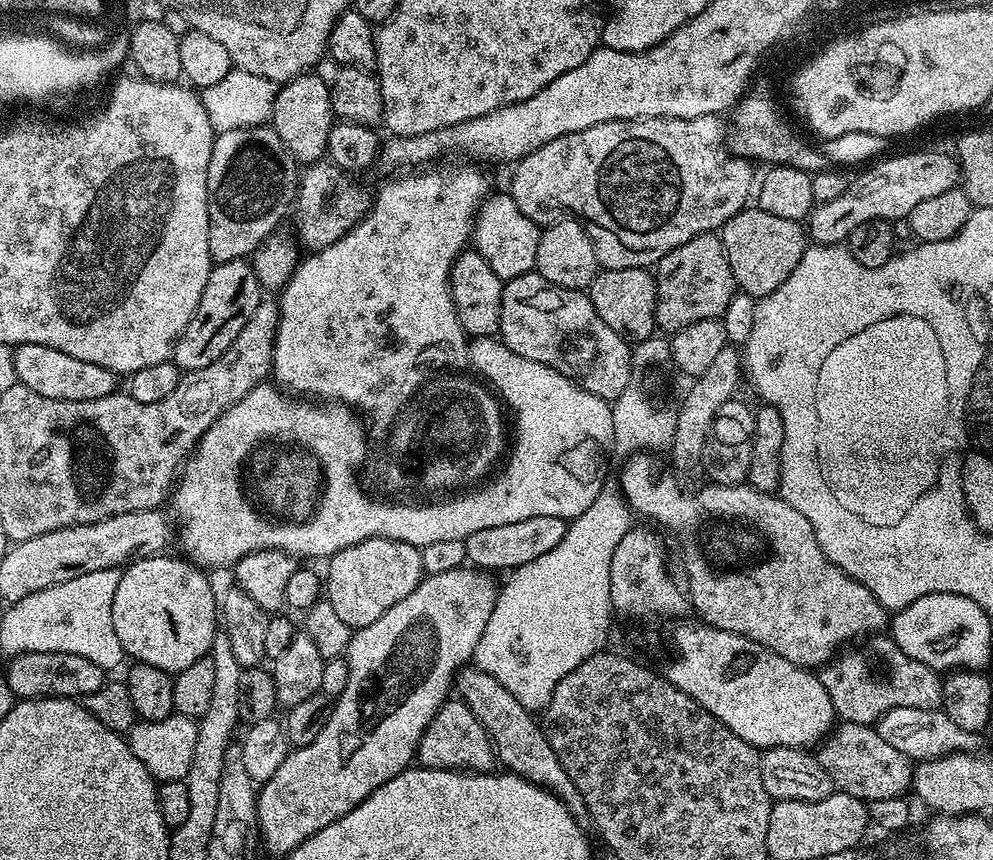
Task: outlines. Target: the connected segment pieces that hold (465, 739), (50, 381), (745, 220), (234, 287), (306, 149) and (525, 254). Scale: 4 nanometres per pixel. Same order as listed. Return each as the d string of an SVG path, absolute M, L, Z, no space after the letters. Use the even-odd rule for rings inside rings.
M449 698L444 701L430 726L416 747L415 759L425 768L446 768L449 770L467 770L473 774L488 774L497 767L498 757L482 722L478 720L459 698Z
M18 344L11 351L17 381L34 390L34 394L42 394L42 398L82 402L90 398L106 398L118 391L117 373L106 370L106 366L94 366L94 362L70 358L70 354L62 354L62 350L41 344Z
M758 206L745 207L732 216L721 227L720 237L739 291L755 300L773 293L795 270L808 247L807 231L801 221L775 217Z
M247 259L213 263L212 272L206 278L206 286L202 290L202 298L190 322L172 346L172 363L184 372L210 366L210 362L219 358L226 351L226 346L230 346L230 342L238 338L242 326L246 326L250 314L254 314L254 306L258 306L261 299L260 280Z
M316 74L295 76L292 80L279 85L272 103L270 127L282 138L282 146L296 161L297 165L307 166L325 159L328 139L334 123L330 84L327 79Z
M504 191L497 196L485 196L476 212L471 239L475 251L481 252L490 262L490 270L494 270L500 280L506 281L535 269L541 231L541 225L526 218L526 214L518 210L518 202L514 202L512 195Z

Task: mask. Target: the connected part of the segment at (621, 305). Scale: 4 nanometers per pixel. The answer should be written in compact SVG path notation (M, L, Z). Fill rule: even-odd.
M605 268L597 271L586 295L592 299L598 318L623 340L639 342L650 339L657 331L656 278L648 268Z

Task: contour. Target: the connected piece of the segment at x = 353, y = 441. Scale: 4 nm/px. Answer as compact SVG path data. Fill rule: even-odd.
M477 336L467 345L467 352L469 362L496 387L497 394L512 407L512 412L516 415L516 441L512 444L512 453L509 454L504 469L489 484L485 483L480 486L480 496L468 496L468 500L456 500L456 504L440 504L440 508L376 508L376 504L368 504L369 493L365 489L360 489L360 484L356 481L356 471L363 466L364 459L368 456L368 436L364 433L365 421L349 405L339 402L309 402L307 399L297 398L287 391L281 390L275 383L263 382L256 385L255 388L251 388L241 400L230 405L209 426L206 434L200 436L200 441L196 443L192 455L188 457L179 473L178 483L171 496L173 495L172 508L176 511L177 518L180 519L178 540L180 536L180 544L184 547L185 552L183 555L191 563L208 569L224 568L227 564L235 565L242 557L253 555L258 550L267 548L273 548L292 558L297 558L296 556L331 558L337 552L375 536L406 542L422 549L430 546L430 542L447 542L449 538L458 538L463 541L470 534L474 534L478 530L486 530L489 526L506 526L506 522L522 522L526 518L535 516L557 516L565 522L571 522L576 519L578 514L590 510L590 502L594 502L594 498L598 498L598 494L605 491L604 467L608 464L608 455L614 452L616 439L614 438L612 404L590 394L582 385L574 383L569 376L564 376L558 370L554 370L550 366L542 366L542 362L530 362L530 358L522 358L522 354L514 354L514 350L506 347L503 340L499 338Z

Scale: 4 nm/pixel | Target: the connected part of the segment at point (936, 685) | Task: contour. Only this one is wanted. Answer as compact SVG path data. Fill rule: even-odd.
M888 634L873 635L860 646L857 652L845 651L839 658L829 660L818 672L822 686L826 694L830 694L830 702L841 721L875 725L880 717L895 708L940 708L944 685L941 673L918 662L918 658L910 658L910 654L903 652Z

